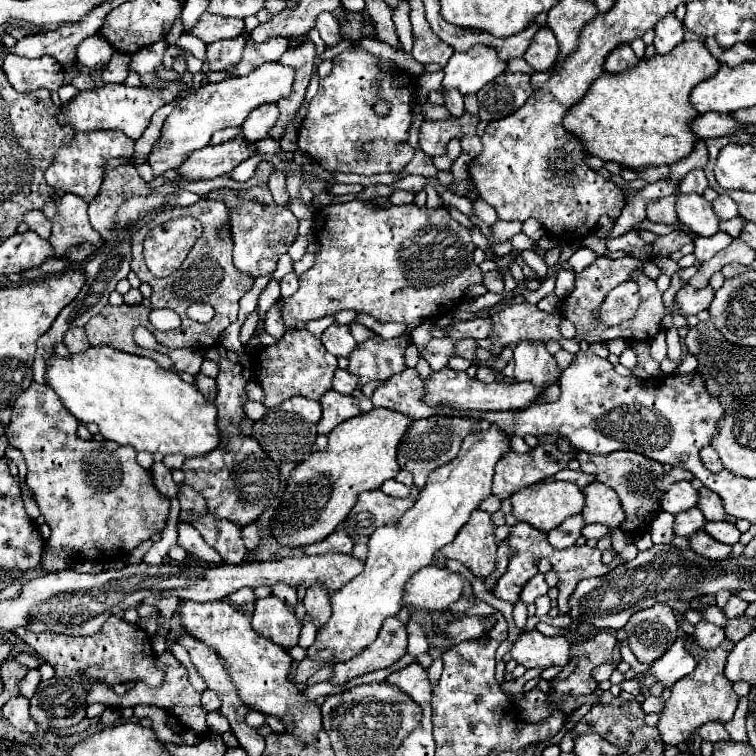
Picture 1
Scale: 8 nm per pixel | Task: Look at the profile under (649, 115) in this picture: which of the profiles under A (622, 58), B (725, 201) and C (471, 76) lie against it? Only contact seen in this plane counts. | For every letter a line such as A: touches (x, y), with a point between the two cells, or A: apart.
A: touches (622, 71)
B: apart
C: apart

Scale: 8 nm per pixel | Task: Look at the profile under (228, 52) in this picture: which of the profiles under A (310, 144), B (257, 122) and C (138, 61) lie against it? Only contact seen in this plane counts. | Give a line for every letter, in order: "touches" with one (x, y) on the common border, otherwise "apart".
A: apart
B: apart
C: apart

